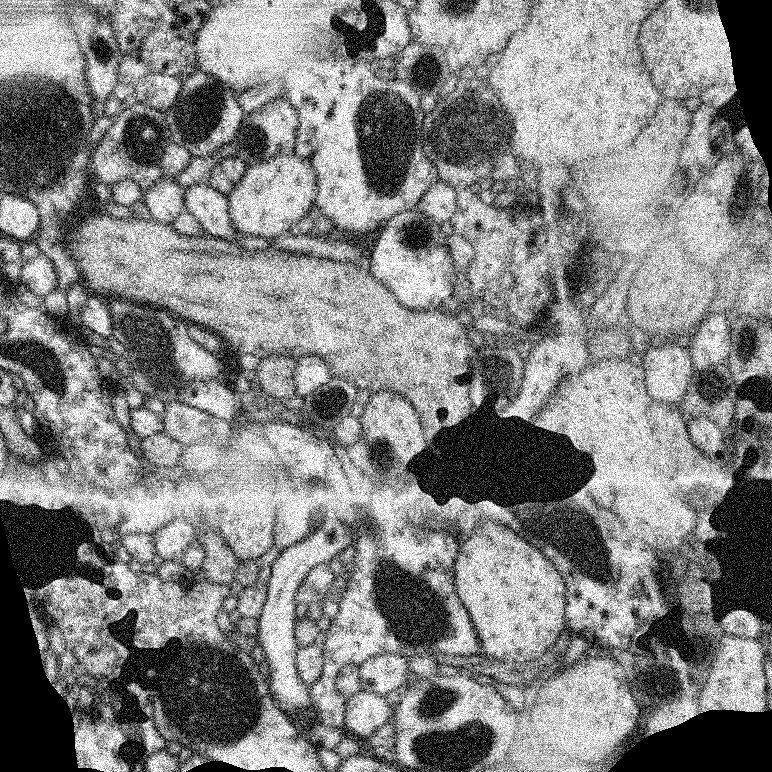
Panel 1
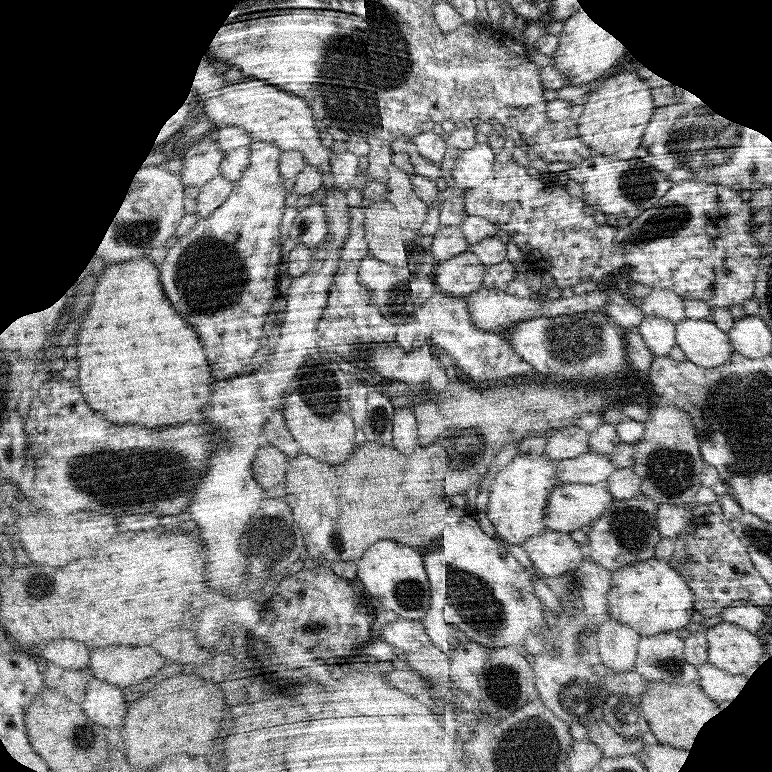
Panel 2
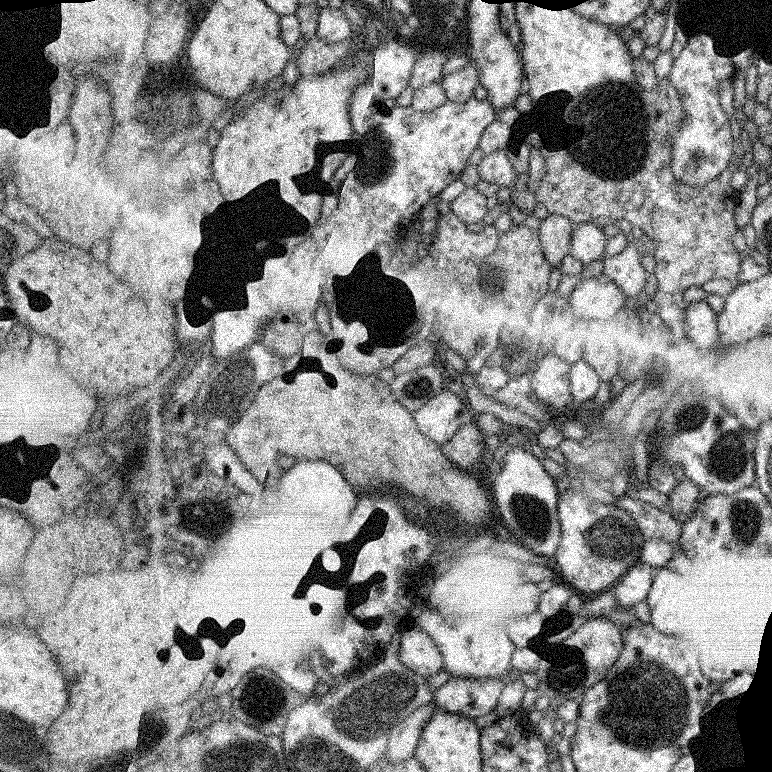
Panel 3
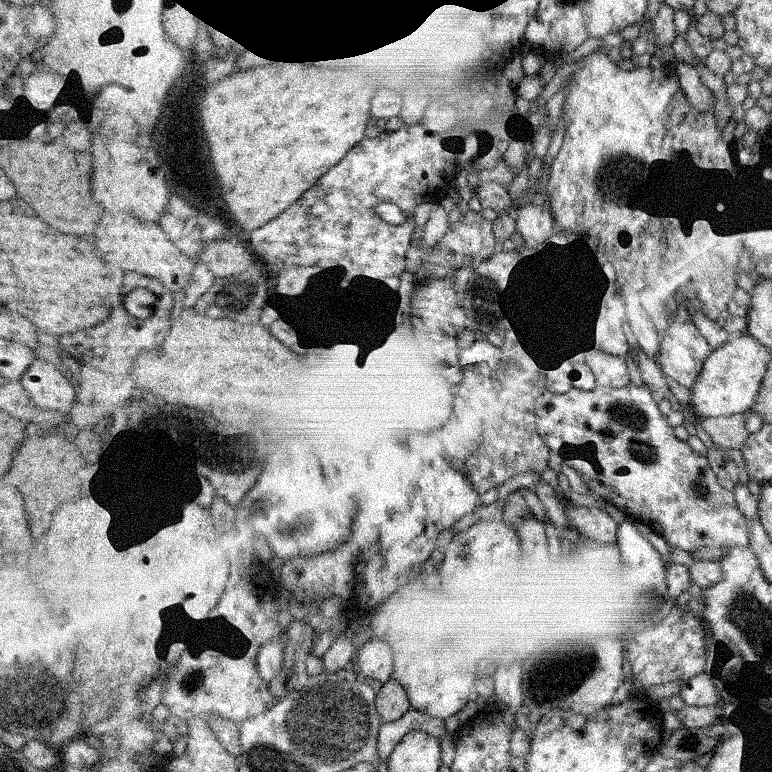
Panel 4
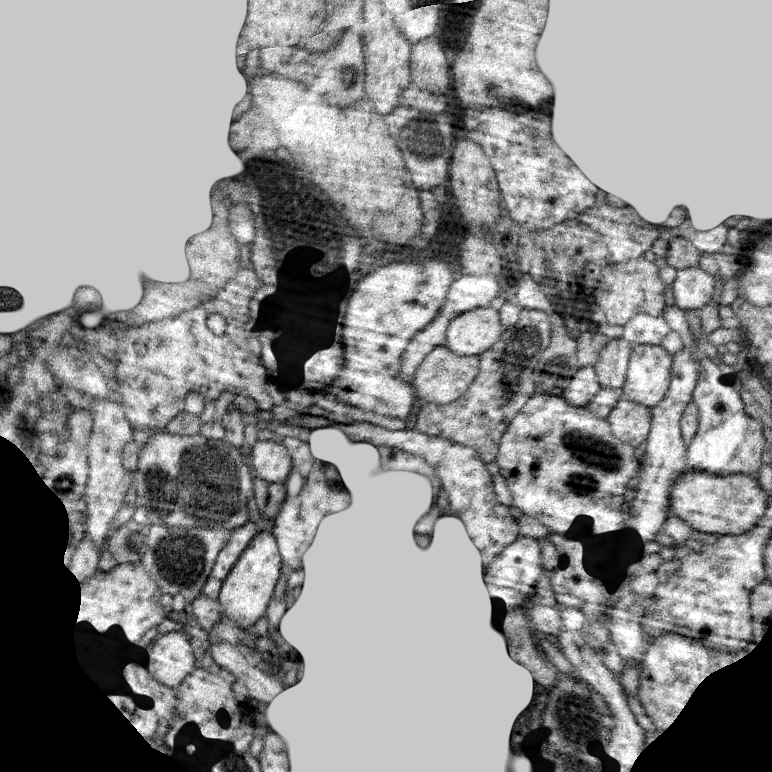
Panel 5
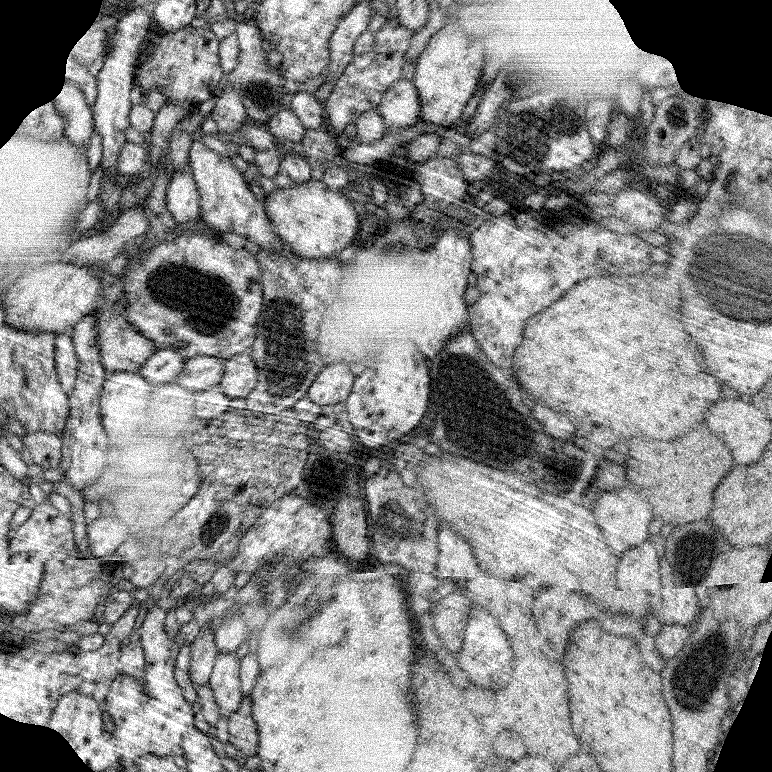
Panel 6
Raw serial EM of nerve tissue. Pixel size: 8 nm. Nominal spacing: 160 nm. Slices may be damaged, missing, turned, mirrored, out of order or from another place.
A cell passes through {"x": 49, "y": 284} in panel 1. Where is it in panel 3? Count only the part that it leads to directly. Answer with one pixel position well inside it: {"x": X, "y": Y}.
{"x": 635, "y": 587}

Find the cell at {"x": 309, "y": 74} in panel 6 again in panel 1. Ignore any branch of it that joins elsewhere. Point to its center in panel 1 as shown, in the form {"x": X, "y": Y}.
{"x": 28, "y": 131}

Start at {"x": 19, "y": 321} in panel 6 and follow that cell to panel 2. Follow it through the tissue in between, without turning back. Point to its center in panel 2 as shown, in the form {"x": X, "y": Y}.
{"x": 593, "y": 40}

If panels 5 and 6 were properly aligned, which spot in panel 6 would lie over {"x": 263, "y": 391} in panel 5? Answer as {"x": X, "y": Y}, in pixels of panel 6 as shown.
{"x": 467, "y": 243}

